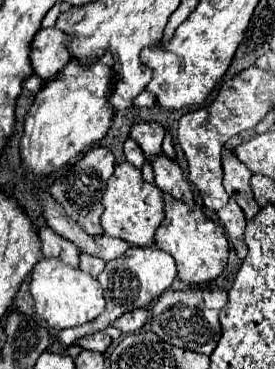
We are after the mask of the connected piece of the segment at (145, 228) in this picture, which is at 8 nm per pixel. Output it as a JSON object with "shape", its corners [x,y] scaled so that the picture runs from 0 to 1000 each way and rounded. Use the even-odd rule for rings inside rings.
{"shape":[[[476,442],[418,447],[418,469],[389,496],[389,518],[375,528],[382,572],[367,583],[367,615],[389,637],[447,648],[476,664],[549,669],[571,615],[593,604],[600,583],[600,539],[593,518],[564,496],[535,496],[513,480],[513,463],[491,458]]]}

